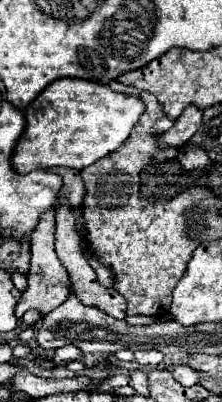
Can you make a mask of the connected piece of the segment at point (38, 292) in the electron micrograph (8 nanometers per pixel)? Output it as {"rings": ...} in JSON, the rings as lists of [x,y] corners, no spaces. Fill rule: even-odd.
{"rings":[[[52,207],[47,213],[43,213],[42,221],[40,225],[36,227],[36,233],[32,237],[32,259],[30,259],[30,269],[26,273],[28,277],[28,287],[24,289],[22,293],[22,299],[18,301],[16,305],[16,317],[20,319],[26,311],[30,309],[36,309],[40,311],[42,315],[46,315],[48,311],[52,311],[59,305],[61,305],[68,297],[70,281],[69,276],[60,263],[60,259],[56,257],[56,252],[54,248],[55,242],[55,208]]]}

